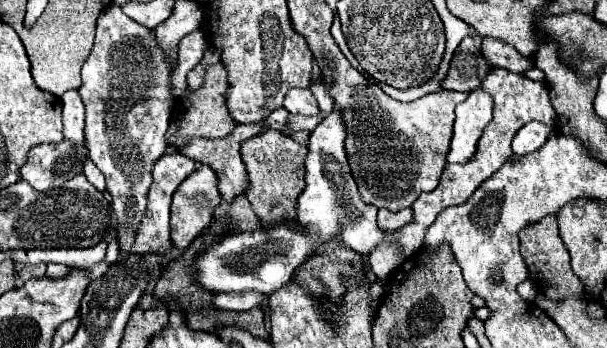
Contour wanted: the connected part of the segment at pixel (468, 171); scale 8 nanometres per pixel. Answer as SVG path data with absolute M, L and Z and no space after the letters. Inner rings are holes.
M490 70L490 74L484 78L482 86L480 86L484 92L488 92L492 98L494 98L494 116L490 120L490 124L484 128L482 136L480 136L480 142L476 146L476 154L472 158L472 162L466 162L466 164L446 164L444 172L442 172L442 178L440 178L440 184L436 190L428 192L428 194L420 194L420 198L412 204L412 210L414 210L414 222L410 226L404 226L400 230L396 230L394 234L398 236L404 252L408 256L412 256L414 252L420 250L422 246L422 238L428 230L428 226L436 220L436 216L448 208L448 206L458 206L462 202L468 200L468 196L472 196L472 192L486 180L490 178L492 172L496 172L510 156L512 156L512 148L510 148L510 142L514 138L514 134L528 122L532 120L538 120L546 126L552 126L554 120L556 120L556 112L550 104L550 98L548 98L548 88L546 88L546 82L534 82L526 76L520 76L520 74L512 74L512 72L506 72L506 70Z

